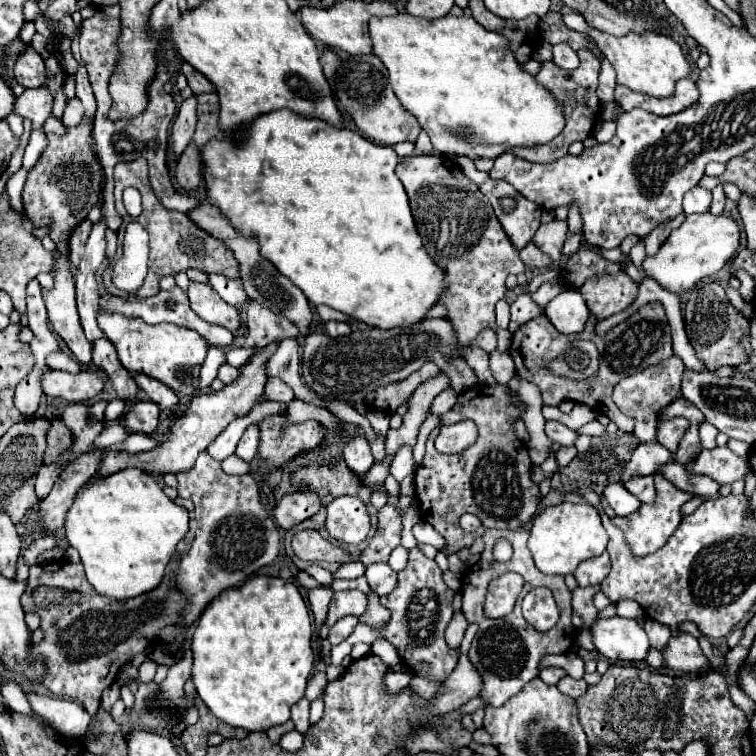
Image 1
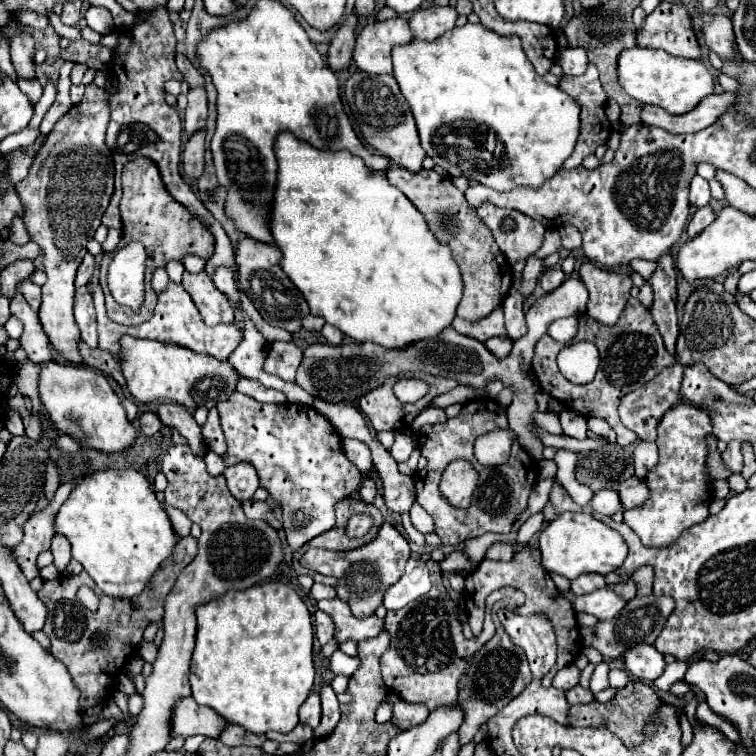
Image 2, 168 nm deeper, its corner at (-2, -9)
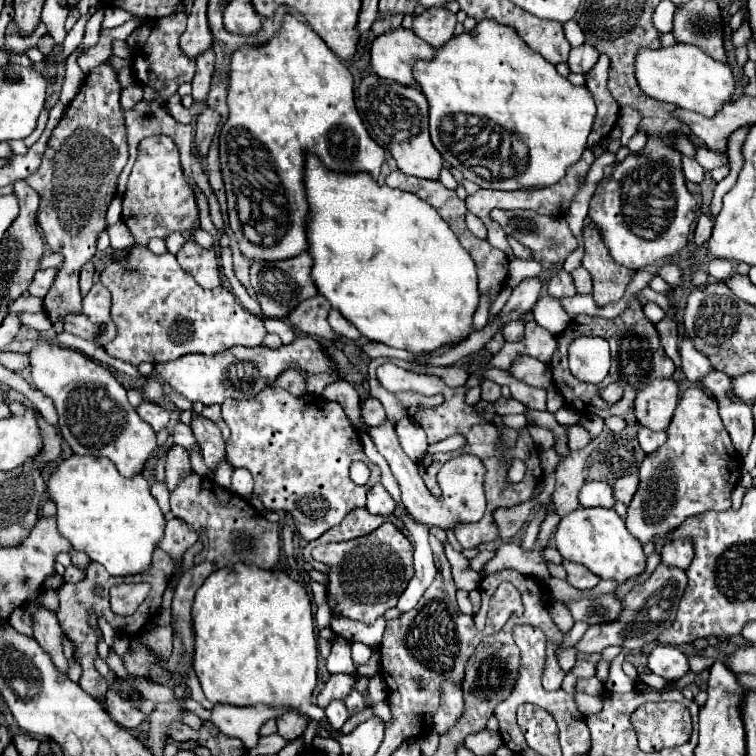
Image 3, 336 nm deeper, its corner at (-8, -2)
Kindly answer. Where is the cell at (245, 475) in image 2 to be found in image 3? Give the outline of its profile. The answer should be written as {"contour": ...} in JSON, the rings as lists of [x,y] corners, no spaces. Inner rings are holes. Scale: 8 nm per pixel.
{"contour":[[[236,468],[232,472],[232,492],[238,496],[250,496],[252,494],[252,474],[246,468]]]}

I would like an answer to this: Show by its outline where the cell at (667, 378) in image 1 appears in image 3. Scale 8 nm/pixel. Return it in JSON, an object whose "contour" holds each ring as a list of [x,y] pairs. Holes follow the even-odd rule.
{"contour":[[[652,380],[636,396],[636,420],[650,430],[666,430],[678,402],[678,384],[670,380]]]}

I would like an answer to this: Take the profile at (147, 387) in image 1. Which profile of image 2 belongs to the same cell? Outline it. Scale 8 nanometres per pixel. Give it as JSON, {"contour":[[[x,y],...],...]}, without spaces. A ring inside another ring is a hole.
{"contour":[[[158,403],[156,415],[160,417],[162,423],[166,423],[172,429],[178,429],[188,445],[192,447],[192,451],[196,451],[196,455],[202,455],[202,433],[200,433],[200,425],[194,421],[194,417],[190,415],[190,411],[182,405],[172,405],[172,403]]]}

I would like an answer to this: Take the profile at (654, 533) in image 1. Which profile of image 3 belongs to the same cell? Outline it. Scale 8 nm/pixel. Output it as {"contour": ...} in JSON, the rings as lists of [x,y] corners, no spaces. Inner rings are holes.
{"contour":[[[694,386],[688,388],[678,402],[672,422],[666,430],[668,440],[656,450],[650,452],[642,466],[640,466],[640,484],[638,490],[628,506],[628,516],[626,516],[626,528],[630,530],[632,536],[636,536],[642,544],[654,540],[656,536],[662,536],[670,532],[672,528],[678,528],[686,518],[704,514],[708,510],[728,510],[732,506],[730,494],[736,488],[736,482],[740,480],[742,474],[742,458],[738,456],[724,424],[718,414],[718,402],[708,398],[702,388]]]}

